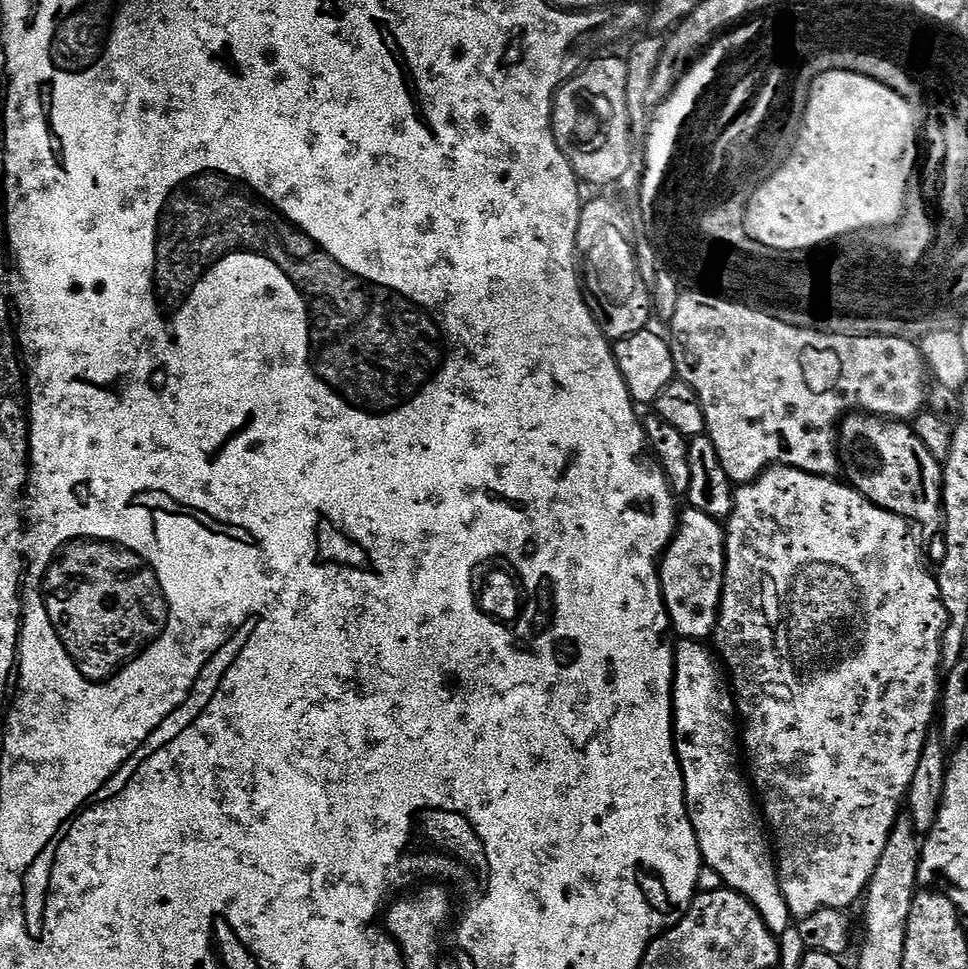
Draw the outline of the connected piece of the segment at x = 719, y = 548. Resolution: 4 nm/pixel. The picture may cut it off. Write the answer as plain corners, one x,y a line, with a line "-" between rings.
685,507
679,513
676,533
659,566
664,605
677,637
704,642
716,631
724,589
724,534
721,521
702,514
702,510

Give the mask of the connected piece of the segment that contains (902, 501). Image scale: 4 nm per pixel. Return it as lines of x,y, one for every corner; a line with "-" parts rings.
853,411
838,425
838,453
843,475
848,475
847,483
866,499
898,514
928,536
941,531
944,522
942,464
918,442
916,431
907,423

